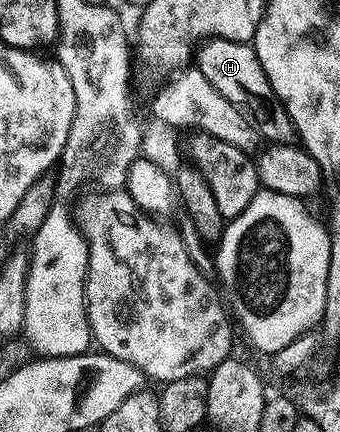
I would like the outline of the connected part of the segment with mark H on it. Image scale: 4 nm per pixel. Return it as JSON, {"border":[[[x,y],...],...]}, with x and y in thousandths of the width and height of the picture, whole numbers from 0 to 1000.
{"border":[[[615,90],[585,111],[582,162],[606,178],[606,188],[618,188],[618,197],[629,197],[629,206],[641,206],[641,215],[653,215],[653,225],[665,225],[679,238],[726,259],[768,315],[791,333],[859,336],[874,329],[871,292],[859,285],[847,255],[806,215],[741,100]]]}

